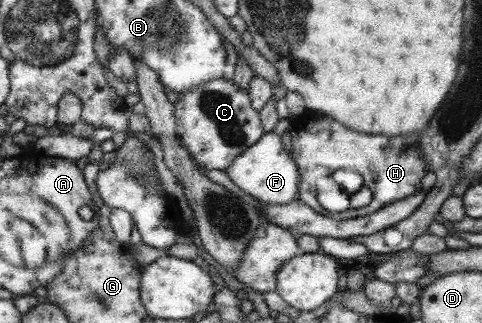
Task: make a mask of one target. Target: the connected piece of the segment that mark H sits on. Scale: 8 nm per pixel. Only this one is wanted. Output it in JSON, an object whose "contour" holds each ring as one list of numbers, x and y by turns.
{"contour":[[306,112,290,123,287,133,291,138,291,156,298,166,299,200,314,209,314,178,330,176,335,170,351,169,363,180,363,185,371,190,371,201,364,207,345,210,340,213,328,213,323,208,314,209,334,220,344,220,372,214,407,196,421,191,420,178,429,172,425,154,419,147,419,135,386,137,377,134,361,133,324,114]]}

